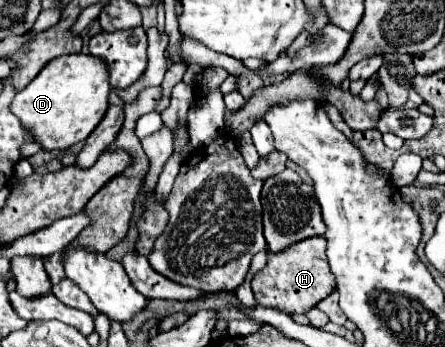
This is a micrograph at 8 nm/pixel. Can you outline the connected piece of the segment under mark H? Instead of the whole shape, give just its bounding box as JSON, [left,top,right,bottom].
[251,237,335,313]

